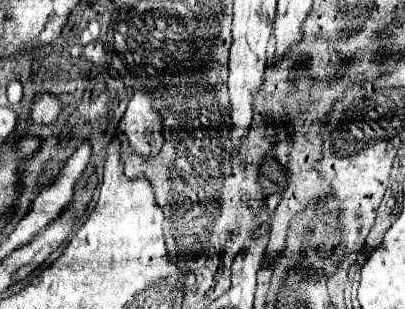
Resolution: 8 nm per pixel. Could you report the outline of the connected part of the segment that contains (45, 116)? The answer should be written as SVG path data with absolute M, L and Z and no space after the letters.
M42 92L42 94L36 96L36 100L32 104L30 118L38 124L52 124L52 122L58 120L60 112L62 112L60 100L50 92Z

